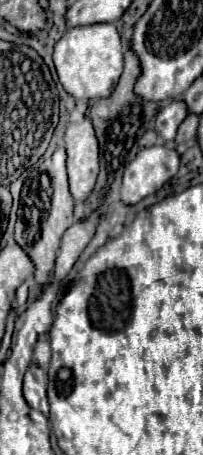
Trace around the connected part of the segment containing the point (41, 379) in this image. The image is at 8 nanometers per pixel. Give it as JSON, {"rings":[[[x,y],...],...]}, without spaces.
{"rings":[[[30,365],[24,375],[24,399],[32,409],[38,409],[40,401],[46,397],[48,377],[46,371],[42,371],[36,365]]]}

